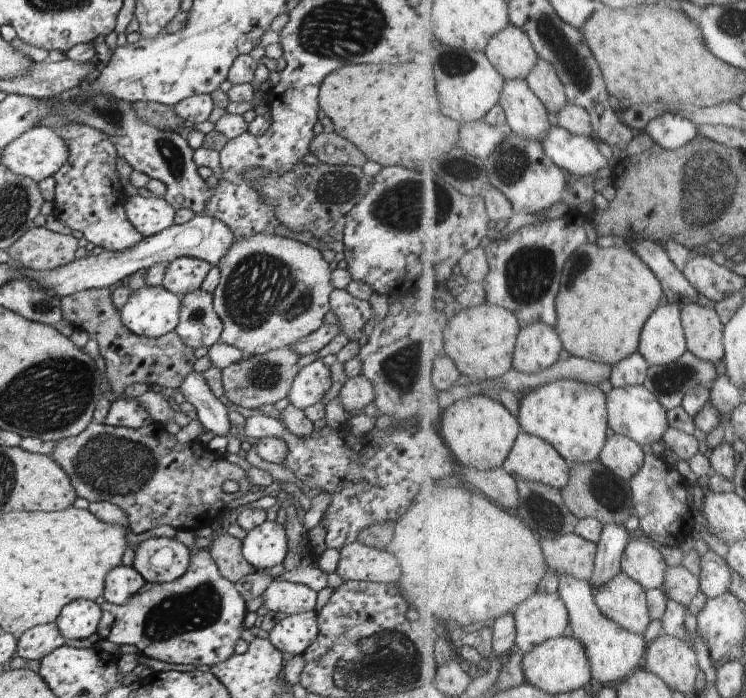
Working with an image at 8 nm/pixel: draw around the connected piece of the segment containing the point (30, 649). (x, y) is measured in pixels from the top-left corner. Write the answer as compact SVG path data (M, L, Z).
M56 623L36 625L24 631L17 640L17 654L26 660L42 660L47 654L64 645L66 639L60 634Z

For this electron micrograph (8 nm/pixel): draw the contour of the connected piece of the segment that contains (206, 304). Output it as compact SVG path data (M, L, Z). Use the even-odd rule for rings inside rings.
M204 289L185 294L181 300L175 331L190 348L210 348L221 340L223 322L213 307L213 293Z

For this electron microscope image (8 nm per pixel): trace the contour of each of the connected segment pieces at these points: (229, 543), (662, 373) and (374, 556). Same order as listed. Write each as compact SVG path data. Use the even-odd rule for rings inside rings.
M228 533L218 535L208 547L219 573L231 583L238 583L256 569L242 556L243 542Z
M689 350L671 365L654 365L645 385L660 397L669 410L683 404L687 394L698 385L714 388L718 378L715 363Z
M360 541L344 545L336 573L343 581L372 581L398 584L401 576L397 558L385 549L366 546Z

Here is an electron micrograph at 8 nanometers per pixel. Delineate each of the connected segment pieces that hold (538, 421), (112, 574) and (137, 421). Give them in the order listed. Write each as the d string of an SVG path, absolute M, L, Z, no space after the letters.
M562 379L526 395L519 417L526 433L548 439L573 463L588 462L601 458L613 433L609 402L609 394L596 383Z
M122 564L105 574L103 593L105 600L115 605L125 603L146 581L134 568Z
M125 397L111 403L104 424L139 429L154 424L154 420L148 409L138 399Z

